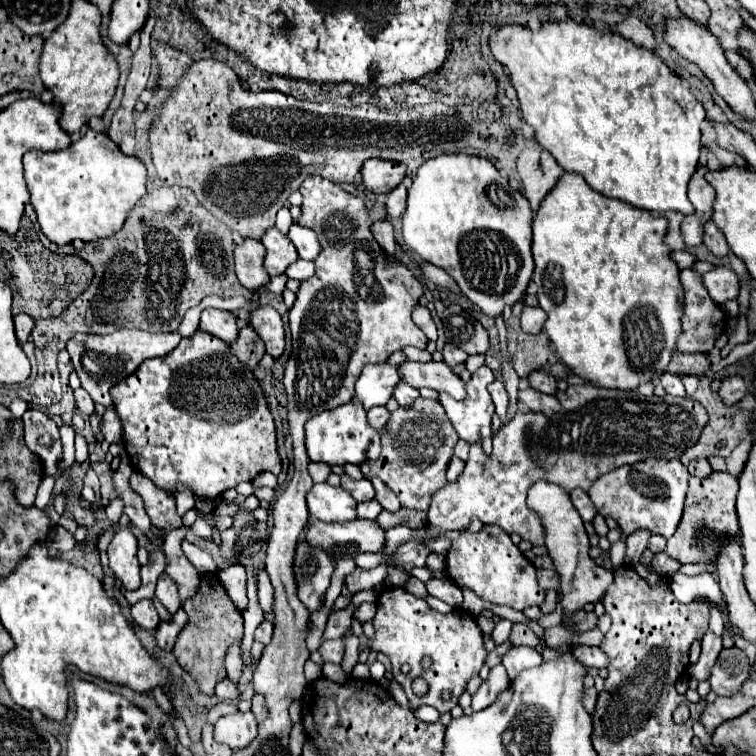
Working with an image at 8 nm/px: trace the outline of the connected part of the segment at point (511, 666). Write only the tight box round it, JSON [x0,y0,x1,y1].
[502,647,542,679]

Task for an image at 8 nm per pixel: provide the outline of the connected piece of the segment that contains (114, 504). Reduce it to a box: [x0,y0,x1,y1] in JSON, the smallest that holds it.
[106,499,124,525]

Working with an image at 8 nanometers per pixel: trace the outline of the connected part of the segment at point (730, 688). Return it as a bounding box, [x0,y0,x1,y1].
[710,647,750,695]

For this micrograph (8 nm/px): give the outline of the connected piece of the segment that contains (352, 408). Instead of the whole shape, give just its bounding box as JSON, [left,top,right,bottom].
[306,399,380,465]

